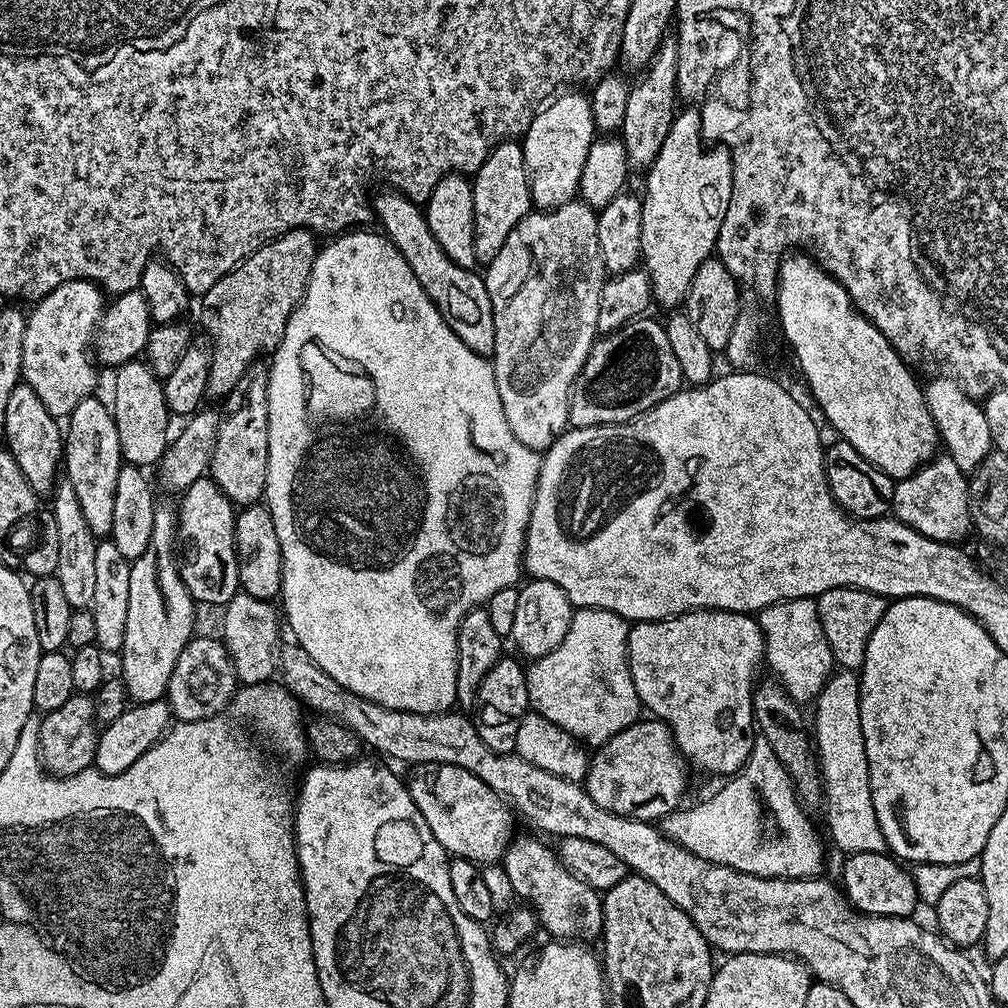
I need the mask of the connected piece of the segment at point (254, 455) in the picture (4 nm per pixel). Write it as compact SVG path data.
M257 362L248 367L242 378L238 378L238 386L234 386L232 393L226 397L226 404L232 413L221 419L214 454L208 463L207 475L211 476L233 506L259 504L264 499L270 426L268 370L267 363Z

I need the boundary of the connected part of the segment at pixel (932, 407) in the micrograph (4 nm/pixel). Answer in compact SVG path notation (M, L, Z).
M948 374L943 375L923 385L924 405L930 410L936 429L940 432L943 451L952 459L954 466L958 466L958 470L971 474L976 471L976 465L981 464L993 451L990 426L983 407L964 393L959 380Z

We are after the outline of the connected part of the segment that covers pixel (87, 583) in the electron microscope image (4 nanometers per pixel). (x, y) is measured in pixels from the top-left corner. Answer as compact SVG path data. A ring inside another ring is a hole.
M66 478L57 483L51 493L52 508L50 514L58 526L58 570L55 576L62 590L66 593L66 602L74 610L91 609L94 602L94 585L96 585L96 571L94 571L94 550L98 537L86 526L86 517L82 515L82 506L78 506L78 494L74 494L74 486Z

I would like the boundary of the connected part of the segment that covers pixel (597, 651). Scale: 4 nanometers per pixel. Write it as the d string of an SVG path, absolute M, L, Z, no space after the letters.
M576 608L566 636L556 649L545 656L533 659L527 665L528 703L531 711L542 718L554 722L566 734L585 746L605 744L614 734L626 730L642 716L640 696L630 674L628 665L628 630L629 621L618 614L601 608Z

